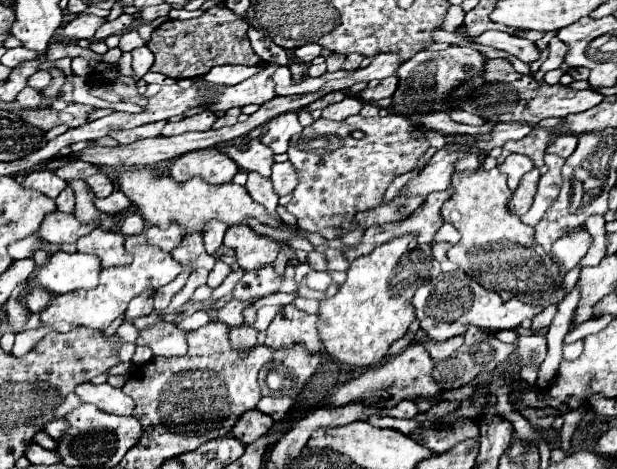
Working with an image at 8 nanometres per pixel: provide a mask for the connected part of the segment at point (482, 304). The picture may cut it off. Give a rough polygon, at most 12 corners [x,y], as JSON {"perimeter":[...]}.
{"perimeter":[[464,271],[412,297],[426,337],[516,329],[544,307],[504,303]]}

